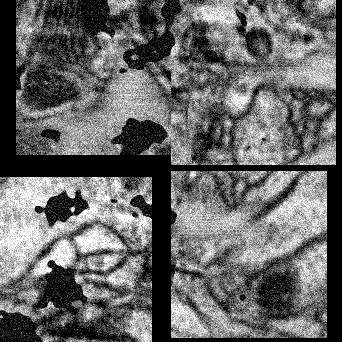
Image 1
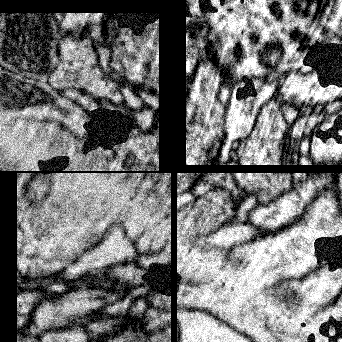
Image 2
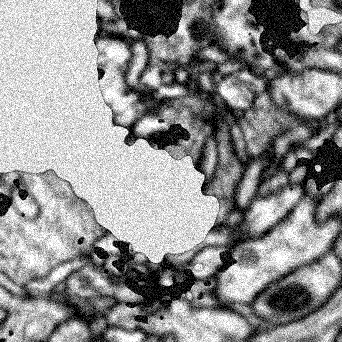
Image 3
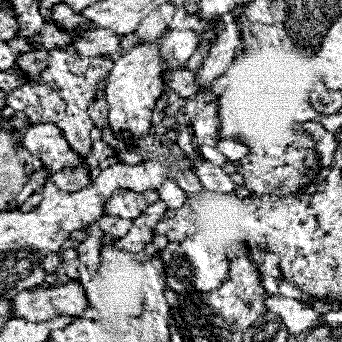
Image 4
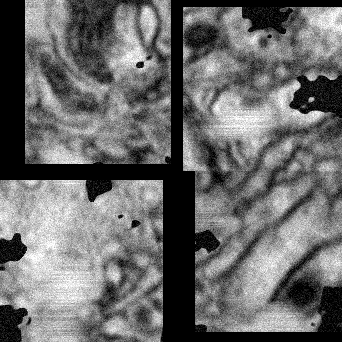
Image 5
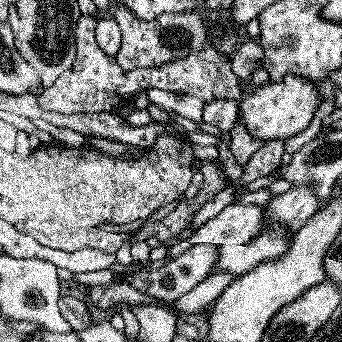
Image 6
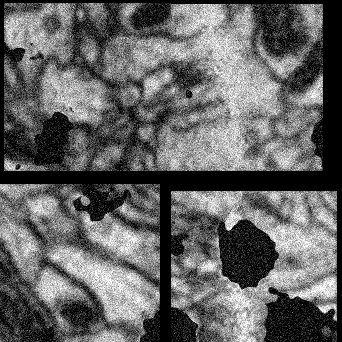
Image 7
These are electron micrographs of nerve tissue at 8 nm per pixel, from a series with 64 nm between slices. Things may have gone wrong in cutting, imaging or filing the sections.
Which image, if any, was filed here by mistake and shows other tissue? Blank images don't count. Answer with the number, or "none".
4

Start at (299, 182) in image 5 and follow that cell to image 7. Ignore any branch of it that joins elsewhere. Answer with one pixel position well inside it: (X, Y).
(126, 244)

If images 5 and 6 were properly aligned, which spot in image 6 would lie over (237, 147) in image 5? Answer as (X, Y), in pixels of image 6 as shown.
(226, 152)

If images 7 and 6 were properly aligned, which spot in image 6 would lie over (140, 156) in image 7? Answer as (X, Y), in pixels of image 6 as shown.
(210, 175)

